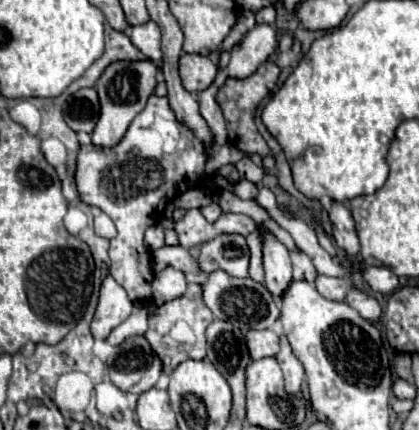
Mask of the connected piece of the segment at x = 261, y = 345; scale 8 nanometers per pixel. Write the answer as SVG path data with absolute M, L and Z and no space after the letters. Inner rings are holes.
M250 330L246 334L248 350L252 360L260 360L266 356L276 356L278 354L278 334L272 330Z

